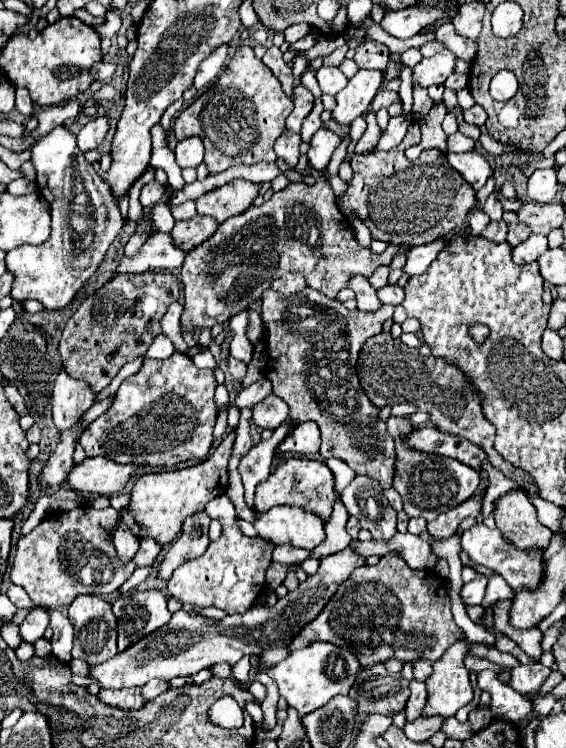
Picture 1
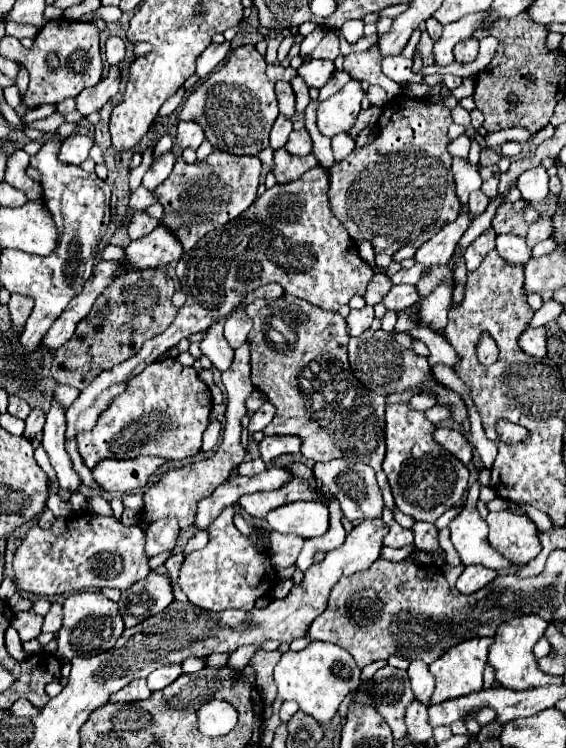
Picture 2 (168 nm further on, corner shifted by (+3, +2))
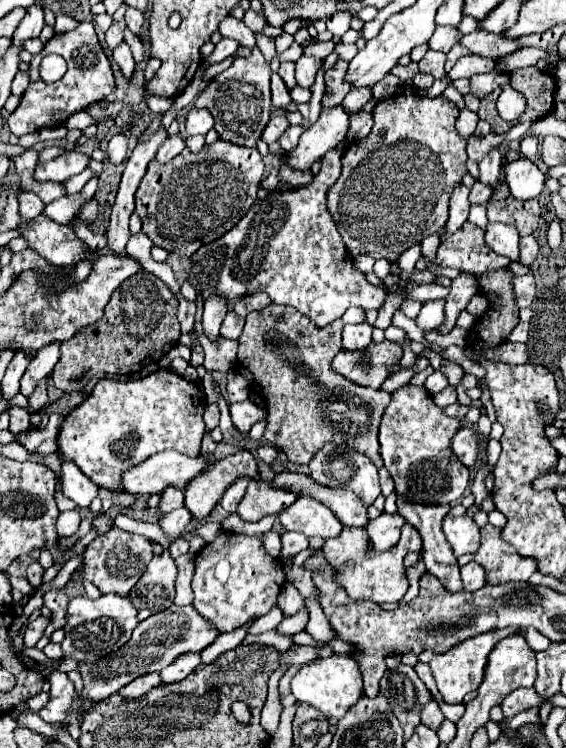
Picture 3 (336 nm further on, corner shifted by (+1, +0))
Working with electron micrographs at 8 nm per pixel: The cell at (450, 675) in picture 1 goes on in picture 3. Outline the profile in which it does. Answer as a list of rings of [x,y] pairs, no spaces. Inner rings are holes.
[[[506,626],[506,628],[500,628],[500,630],[490,630],[490,632],[484,632],[484,634],[478,634],[474,638],[468,638],[460,644],[456,644],[454,648],[450,648],[448,652],[444,654],[434,654],[430,650],[424,650],[418,660],[420,662],[426,662],[430,668],[432,668],[432,674],[436,678],[436,684],[438,684],[438,692],[442,694],[444,702],[448,704],[460,704],[462,698],[472,692],[472,690],[478,690],[478,686],[482,684],[484,680],[484,670],[486,670],[486,664],[488,664],[488,654],[494,650],[494,646],[510,636],[510,634],[516,634],[520,632],[518,626]]]

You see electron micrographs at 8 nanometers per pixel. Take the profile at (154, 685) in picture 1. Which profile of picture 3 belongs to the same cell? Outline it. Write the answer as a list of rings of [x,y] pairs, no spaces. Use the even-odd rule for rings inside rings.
[[[188,652],[186,656],[178,656],[178,660],[174,660],[174,664],[170,664],[170,668],[164,668],[162,674],[162,682],[170,684],[170,682],[178,682],[182,678],[186,678],[190,672],[194,672],[194,668],[200,666],[200,654],[196,652]]]

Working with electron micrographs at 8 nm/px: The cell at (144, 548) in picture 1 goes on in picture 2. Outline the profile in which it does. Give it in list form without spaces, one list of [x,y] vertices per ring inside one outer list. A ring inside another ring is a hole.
[[[164,518],[164,520],[156,520],[146,528],[146,554],[148,556],[156,556],[162,552],[168,552],[174,548],[178,538],[178,526],[176,526],[176,518]]]

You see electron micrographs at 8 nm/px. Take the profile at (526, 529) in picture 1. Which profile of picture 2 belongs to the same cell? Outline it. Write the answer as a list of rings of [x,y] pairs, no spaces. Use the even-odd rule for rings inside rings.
[[[510,510],[490,512],[486,516],[486,522],[490,526],[490,544],[504,558],[512,560],[514,566],[528,564],[540,554],[542,544],[538,530],[528,514],[516,514]]]

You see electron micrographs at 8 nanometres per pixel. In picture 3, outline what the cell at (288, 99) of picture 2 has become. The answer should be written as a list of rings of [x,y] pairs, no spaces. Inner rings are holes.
[[[276,72],[272,74],[270,90],[272,90],[272,106],[274,106],[274,108],[284,108],[284,106],[290,104],[288,88],[286,88],[286,84],[282,82],[282,78],[280,78]]]

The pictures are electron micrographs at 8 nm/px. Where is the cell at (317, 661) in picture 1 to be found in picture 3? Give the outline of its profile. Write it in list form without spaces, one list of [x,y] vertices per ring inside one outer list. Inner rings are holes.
[[[334,654],[330,658],[322,658],[318,664],[306,664],[292,678],[292,694],[296,696],[296,700],[318,708],[328,718],[340,720],[362,696],[362,674],[358,662],[350,656]]]

